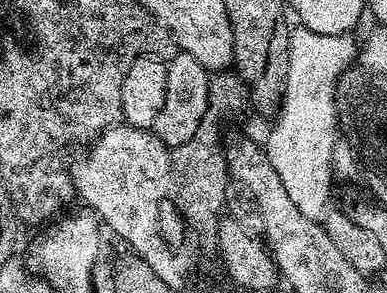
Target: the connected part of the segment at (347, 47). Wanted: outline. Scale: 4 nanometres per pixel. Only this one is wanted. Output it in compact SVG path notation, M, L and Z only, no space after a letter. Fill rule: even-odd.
M302 27L291 29L289 39L289 71L283 82L283 101L274 118L275 126L265 140L265 148L269 163L273 163L273 171L281 175L281 183L285 183L285 191L289 191L289 199L301 211L301 215L322 218L328 212L327 200L331 197L331 177L333 178L333 162L331 156L337 144L335 133L340 132L338 121L332 117L332 99L335 98L335 85L339 76L352 68L357 57L357 41L351 33L341 35L321 35L317 31L309 31Z

